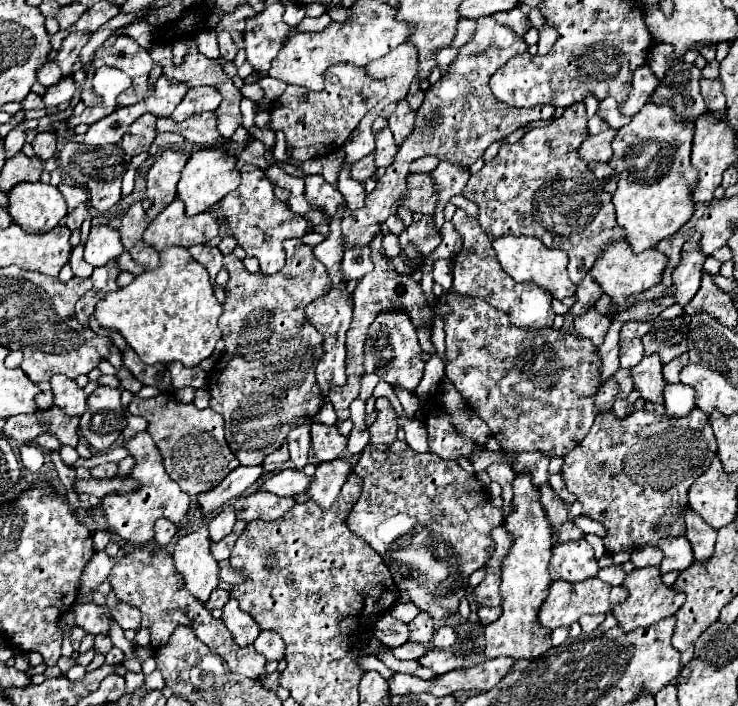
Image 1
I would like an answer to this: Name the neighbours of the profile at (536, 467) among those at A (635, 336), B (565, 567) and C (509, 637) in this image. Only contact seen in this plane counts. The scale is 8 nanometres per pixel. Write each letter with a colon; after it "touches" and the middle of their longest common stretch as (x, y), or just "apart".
A: apart
B: apart
C: touches (530, 478)

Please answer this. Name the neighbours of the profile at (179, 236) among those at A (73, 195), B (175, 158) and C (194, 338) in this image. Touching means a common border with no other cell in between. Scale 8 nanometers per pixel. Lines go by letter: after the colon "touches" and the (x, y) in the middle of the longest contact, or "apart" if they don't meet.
A: apart
B: touches (162, 209)
C: touches (174, 245)

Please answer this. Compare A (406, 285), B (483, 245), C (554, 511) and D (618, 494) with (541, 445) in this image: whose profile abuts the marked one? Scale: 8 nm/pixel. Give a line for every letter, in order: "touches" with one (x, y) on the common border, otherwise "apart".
A: touches (449, 305)
B: touches (500, 310)
C: apart
D: touches (584, 437)

